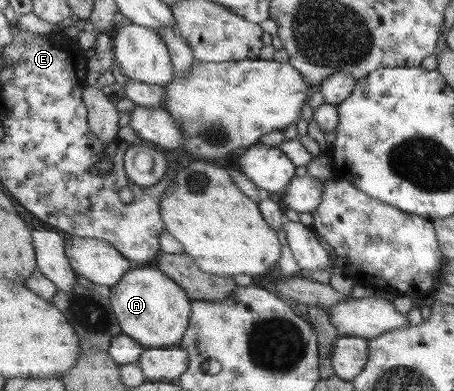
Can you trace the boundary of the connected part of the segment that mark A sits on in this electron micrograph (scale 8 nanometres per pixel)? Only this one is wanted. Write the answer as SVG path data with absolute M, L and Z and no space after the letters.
M131 268L108 294L122 333L128 334L146 349L180 346L192 317L193 299L173 278L158 268Z

